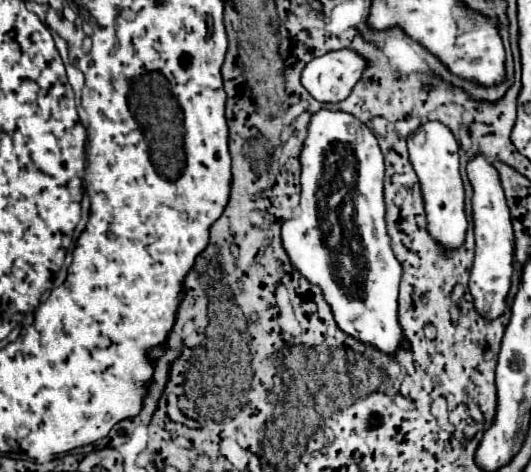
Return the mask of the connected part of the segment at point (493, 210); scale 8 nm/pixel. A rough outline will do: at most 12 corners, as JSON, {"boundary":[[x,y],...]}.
{"boundary":[[475,156],[475,260],[469,276],[481,318],[505,312],[513,228],[497,170]]}

